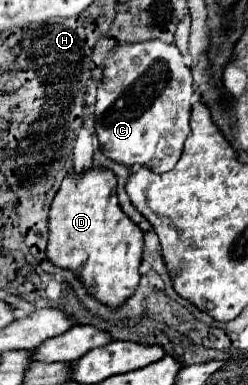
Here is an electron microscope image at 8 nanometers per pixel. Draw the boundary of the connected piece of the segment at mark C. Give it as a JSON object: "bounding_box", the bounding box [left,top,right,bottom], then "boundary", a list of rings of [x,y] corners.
{"bounding_box":[95,39,193,173],"boundary":[[[159,39],[135,43],[135,45],[117,45],[109,59],[105,61],[103,81],[97,91],[95,103],[95,131],[99,135],[101,149],[107,157],[127,167],[147,165],[157,173],[165,173],[175,167],[183,153],[183,143],[191,133],[191,103],[193,103],[193,73],[183,63],[183,55],[173,43],[163,43]]]}

